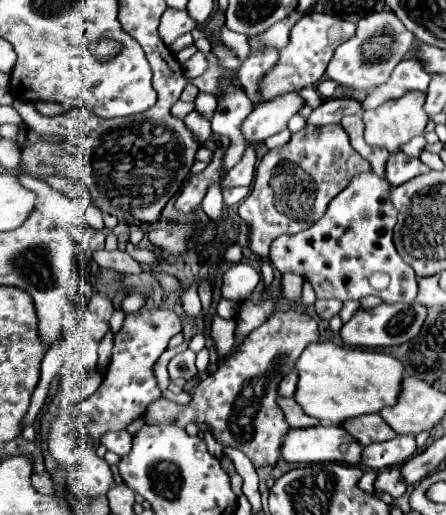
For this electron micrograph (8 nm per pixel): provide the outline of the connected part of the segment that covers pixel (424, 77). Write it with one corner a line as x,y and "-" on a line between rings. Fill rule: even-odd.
406,58
394,68
394,72
392,72
392,76
390,76
390,80
386,84
374,88
362,100
362,108
364,110
378,108
386,100
400,98
410,90
426,92
428,84
430,84
430,74
424,72
424,64
420,64
420,60
416,60
416,58

